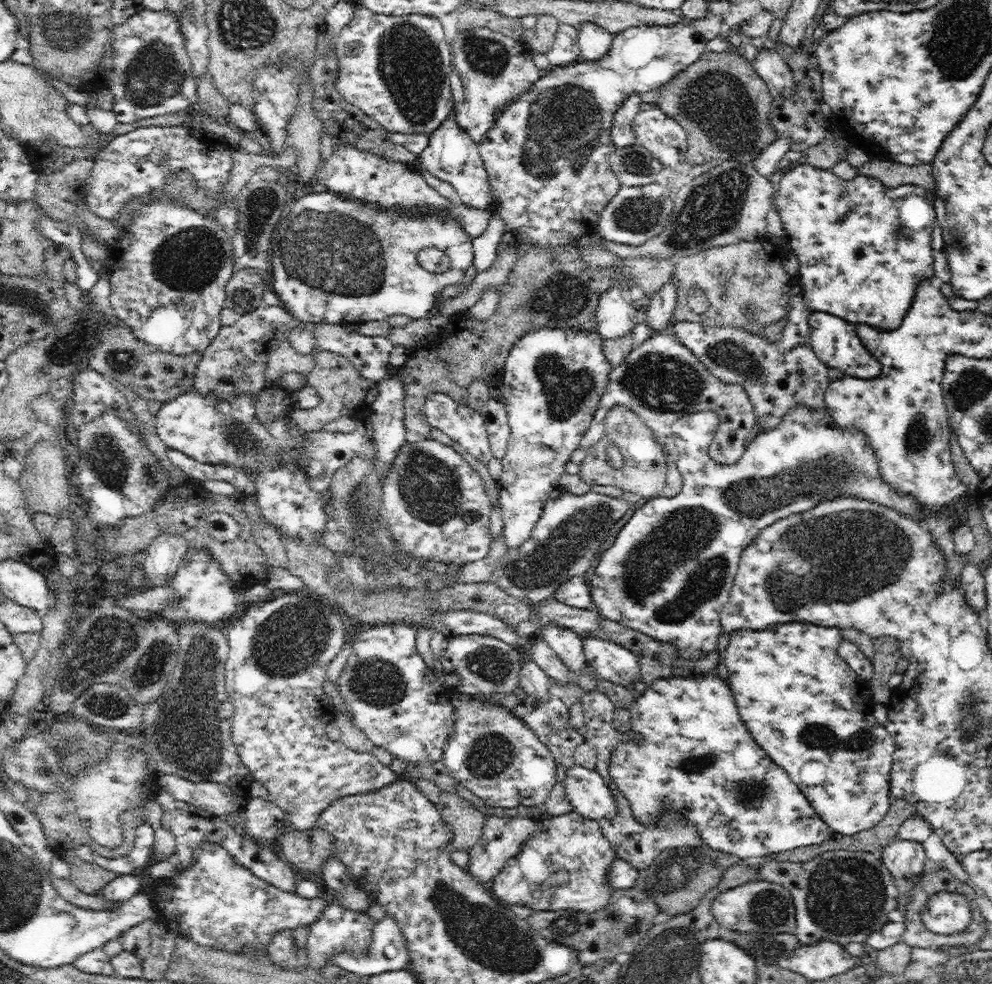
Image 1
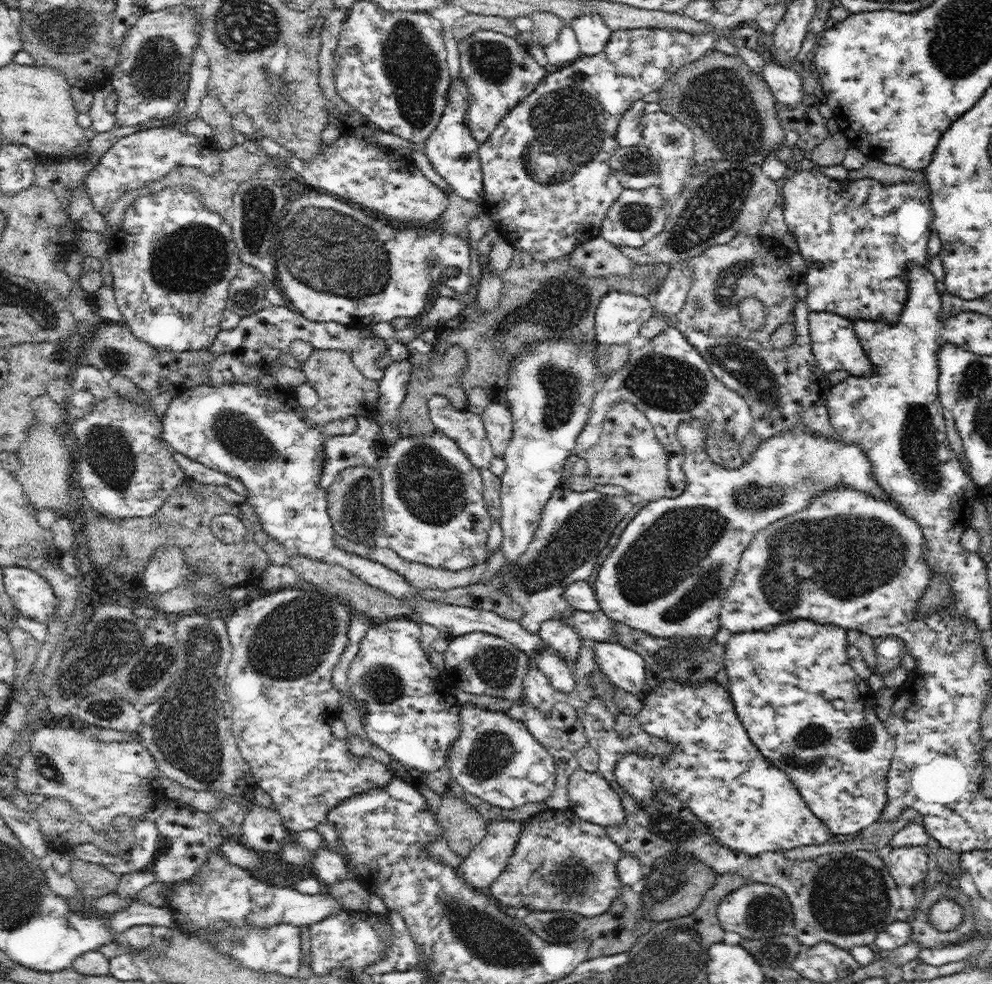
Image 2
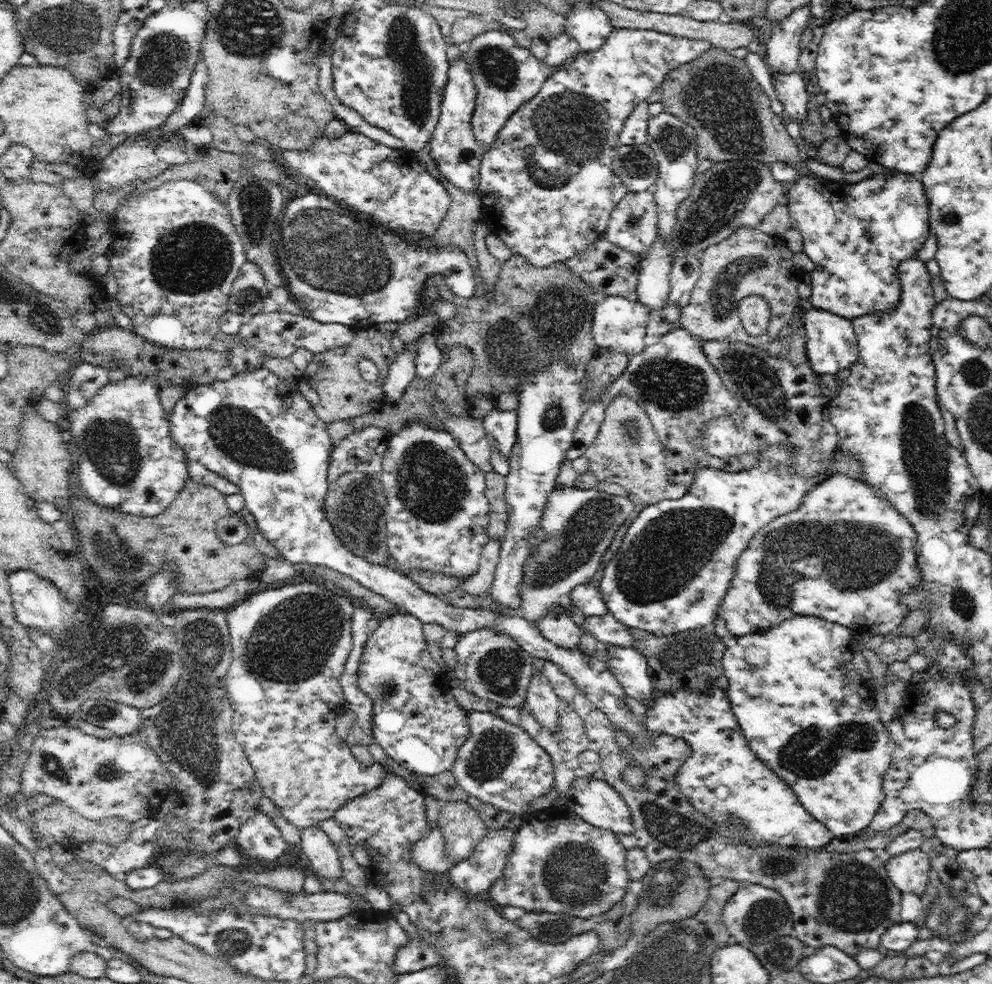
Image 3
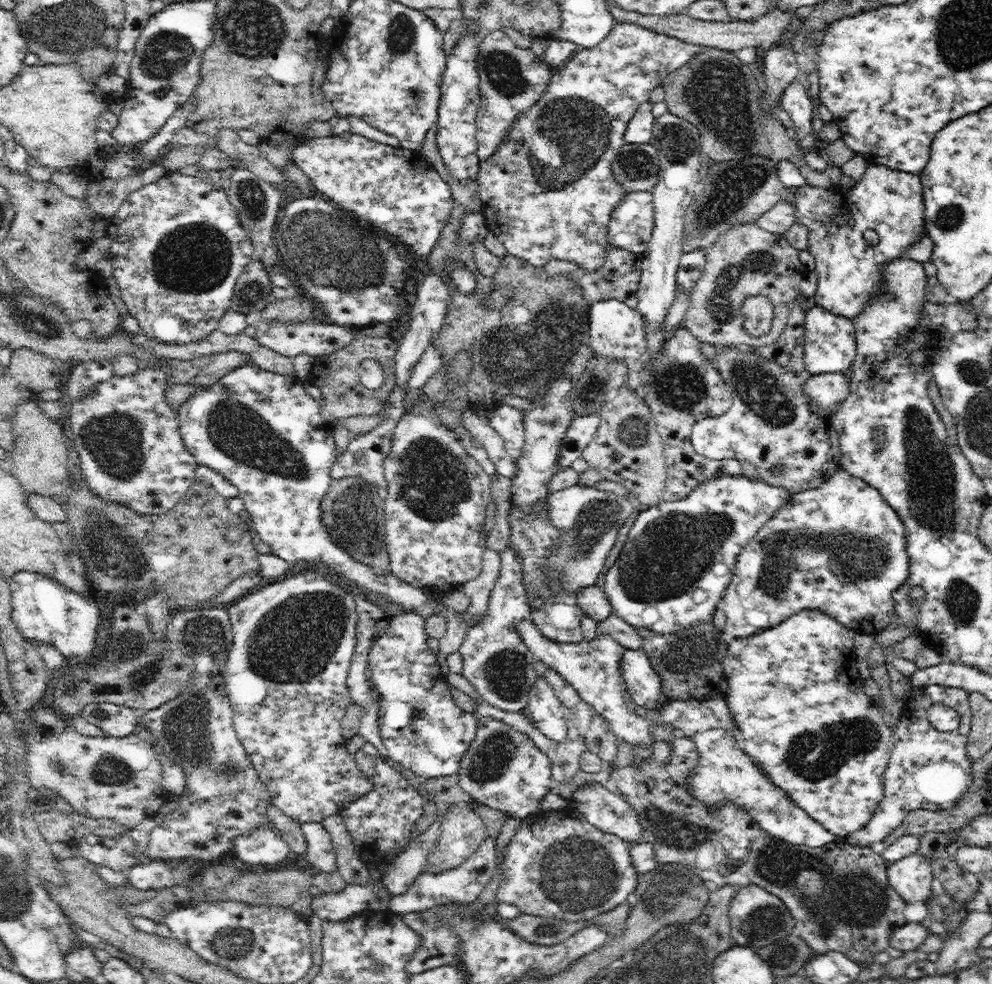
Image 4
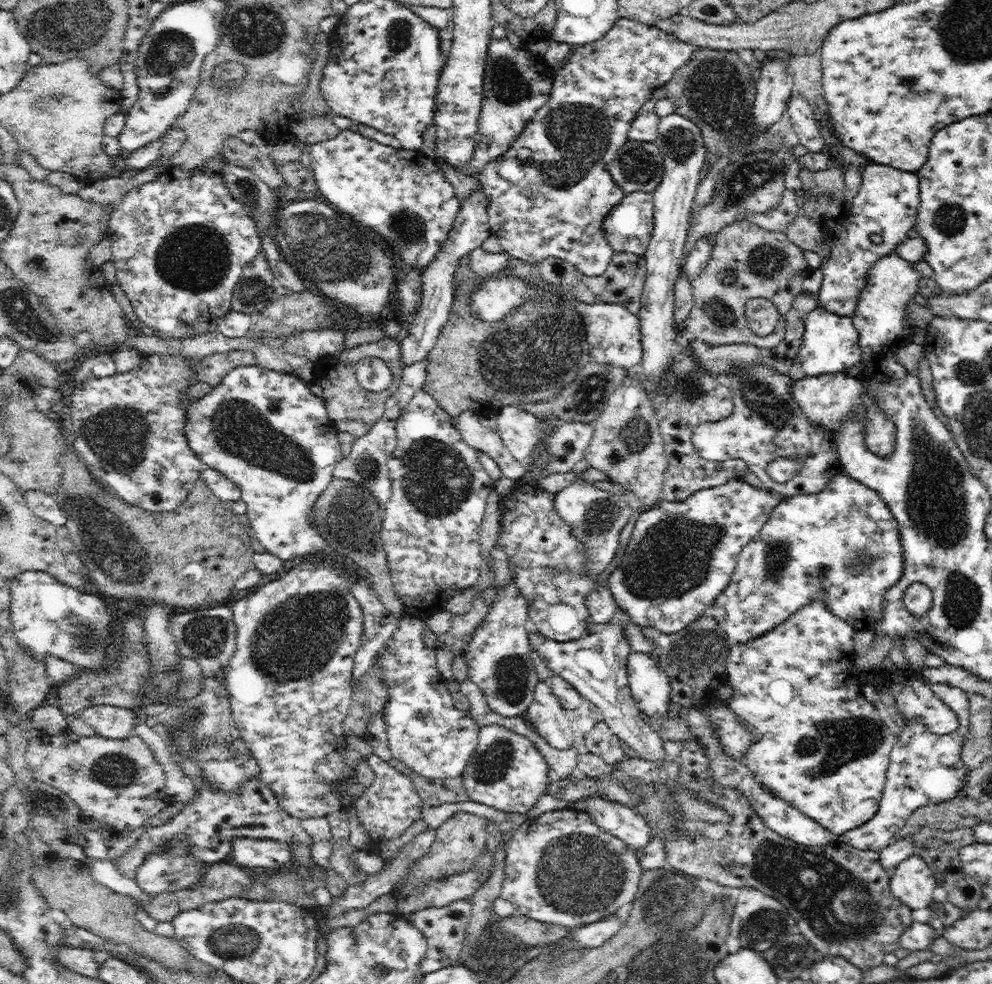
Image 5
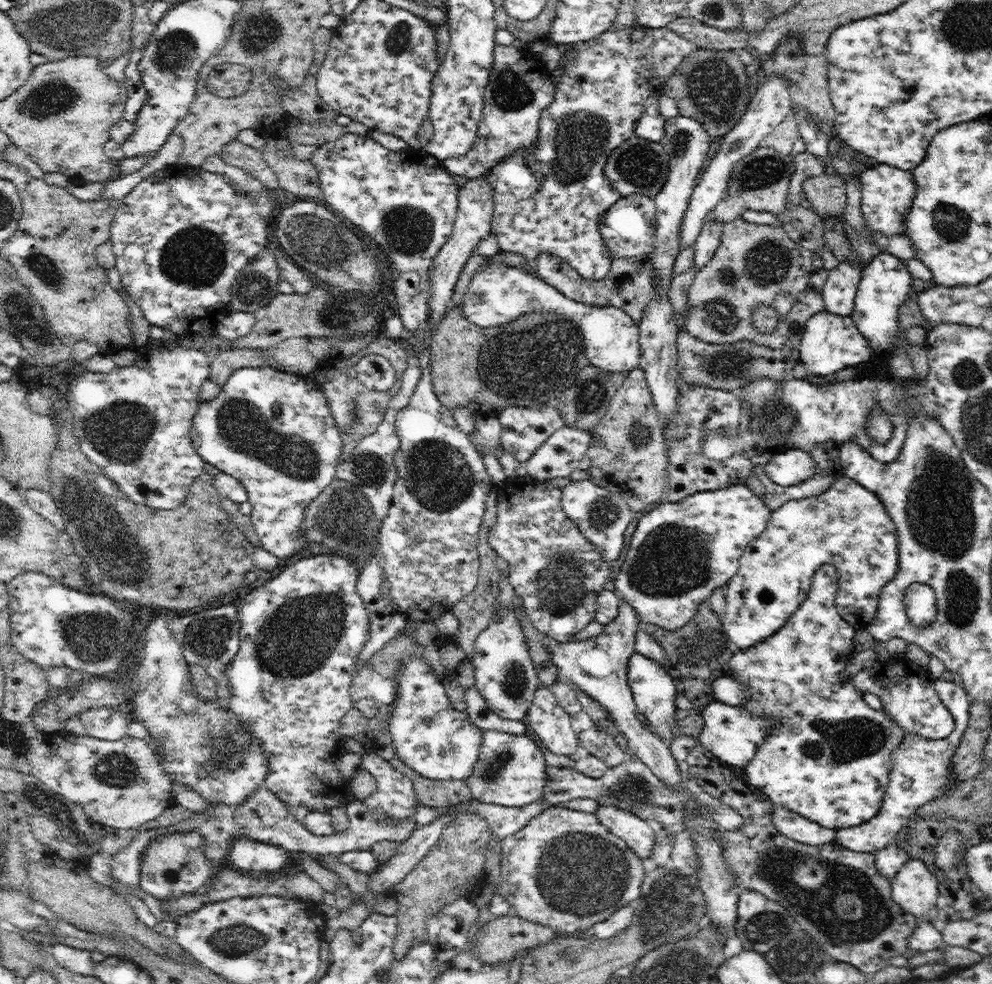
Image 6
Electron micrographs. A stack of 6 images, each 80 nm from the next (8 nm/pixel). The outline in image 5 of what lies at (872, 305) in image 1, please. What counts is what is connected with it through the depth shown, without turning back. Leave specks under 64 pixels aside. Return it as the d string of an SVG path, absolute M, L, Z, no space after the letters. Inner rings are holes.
M870 162L864 166L862 184L858 194L850 200L850 206L818 196L813 198L804 191L803 206L799 213L810 217L820 225L824 239L830 243L830 256L822 258L819 268L824 281L819 290L818 304L840 316L851 317L856 310L858 297L868 282L872 265L887 254L892 254L897 246L905 241L915 230L918 207L920 206L920 187L917 173L894 168L890 165ZM872 234L880 234L882 242L875 244Z

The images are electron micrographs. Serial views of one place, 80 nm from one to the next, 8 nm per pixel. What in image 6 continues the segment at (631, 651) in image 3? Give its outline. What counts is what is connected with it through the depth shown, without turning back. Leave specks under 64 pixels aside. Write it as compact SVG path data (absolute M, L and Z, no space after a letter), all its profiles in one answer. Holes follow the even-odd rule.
M634 653L629 658L627 672L627 681L633 692L633 699L637 704L637 709L642 713L651 724L650 729L655 732L668 745L672 739L676 738L674 735L674 728L676 728L676 709L674 702L676 700L675 684L672 677L666 672L662 664L646 658L643 654Z

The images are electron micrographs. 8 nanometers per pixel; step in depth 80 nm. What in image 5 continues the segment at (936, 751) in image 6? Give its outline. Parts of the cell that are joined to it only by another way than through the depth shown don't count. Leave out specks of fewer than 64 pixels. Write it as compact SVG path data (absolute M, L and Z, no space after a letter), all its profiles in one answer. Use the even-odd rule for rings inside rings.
M932 683L930 689L934 696L958 715L959 727L953 733L942 735L930 732L921 722L906 722L902 732L895 737L890 752L885 786L876 814L862 826L841 834L838 840L844 844L858 850L880 850L893 841L894 834L906 824L914 810L949 801L962 790L968 772L968 768L962 763L961 752L966 733L969 731L969 694L946 683Z

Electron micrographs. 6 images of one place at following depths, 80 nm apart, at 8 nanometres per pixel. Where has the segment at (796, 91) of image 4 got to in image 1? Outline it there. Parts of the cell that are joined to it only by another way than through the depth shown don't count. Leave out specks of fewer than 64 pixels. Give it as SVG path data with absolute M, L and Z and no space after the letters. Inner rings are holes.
M759 50L754 58L755 72L782 96L794 94L795 81L792 70L774 50Z

